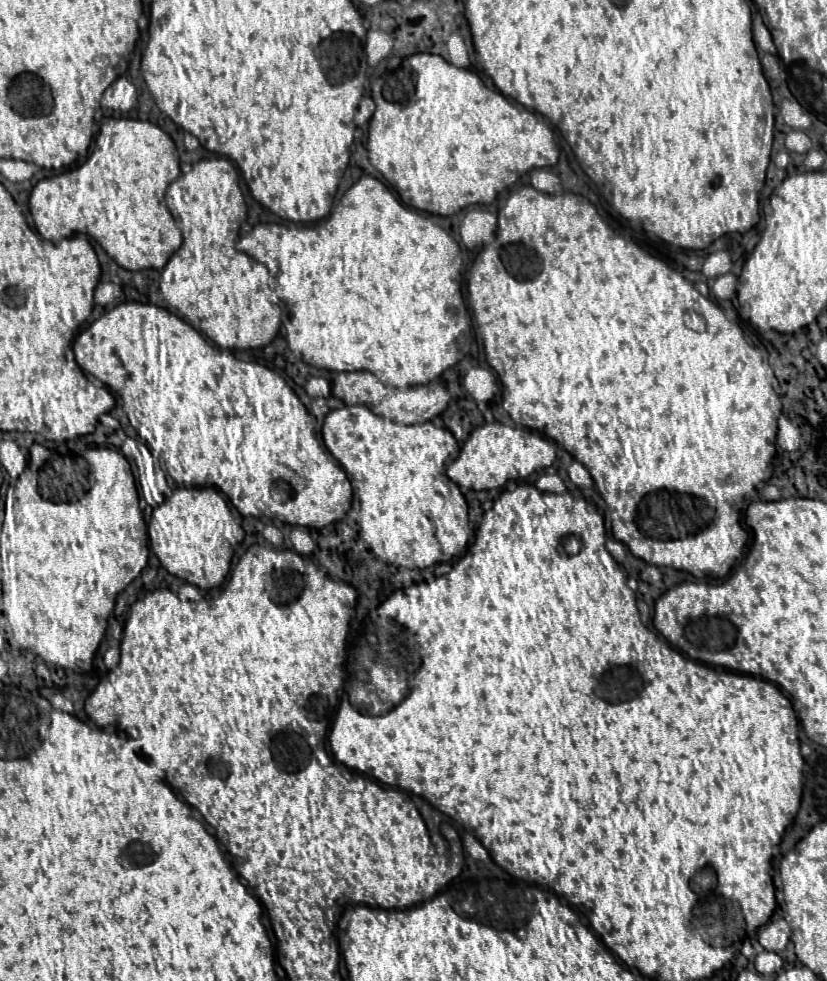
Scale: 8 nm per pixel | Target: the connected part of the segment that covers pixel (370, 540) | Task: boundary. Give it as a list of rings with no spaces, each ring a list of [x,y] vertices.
[[[345,405],[329,411],[325,417],[323,439],[331,455],[357,483],[361,499],[361,535],[381,561],[407,569],[427,569],[431,565],[445,563],[465,545],[469,537],[467,501],[459,485],[447,477],[447,467],[459,457],[461,447],[447,427],[439,427],[431,421],[399,425],[377,415],[367,405]]]

